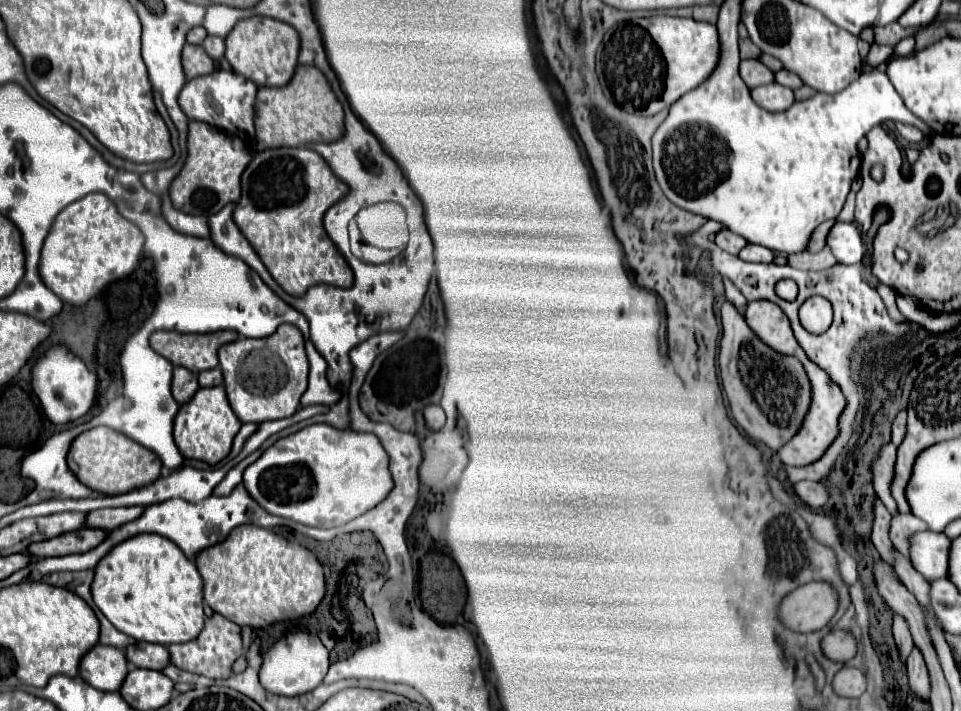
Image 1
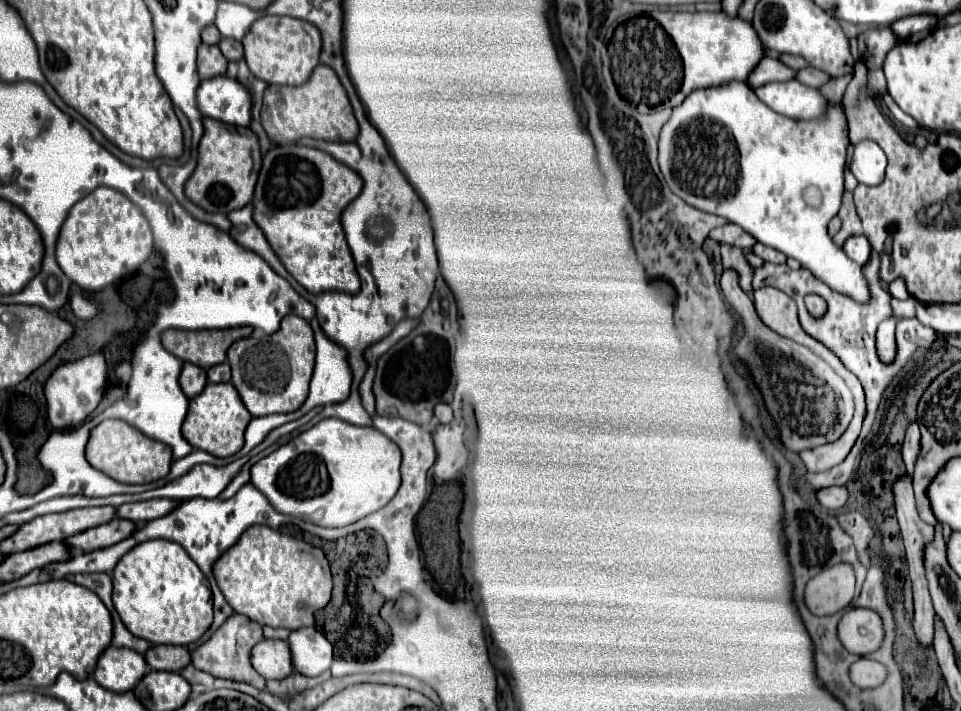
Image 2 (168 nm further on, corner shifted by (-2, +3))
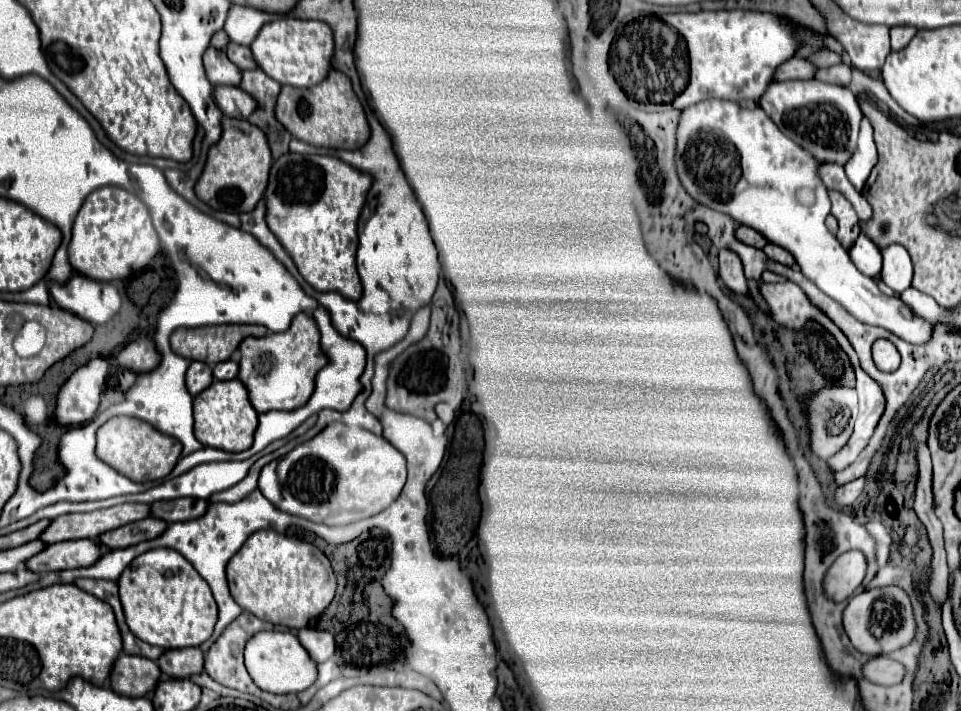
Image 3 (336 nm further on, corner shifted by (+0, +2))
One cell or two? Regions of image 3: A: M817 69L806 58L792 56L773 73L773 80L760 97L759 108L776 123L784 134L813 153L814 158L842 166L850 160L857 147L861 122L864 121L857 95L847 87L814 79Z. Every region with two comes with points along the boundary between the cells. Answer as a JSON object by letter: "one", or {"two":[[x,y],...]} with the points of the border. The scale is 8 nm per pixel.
{"A":{"two":[[813,78],[793,79],[773,80]]}}

